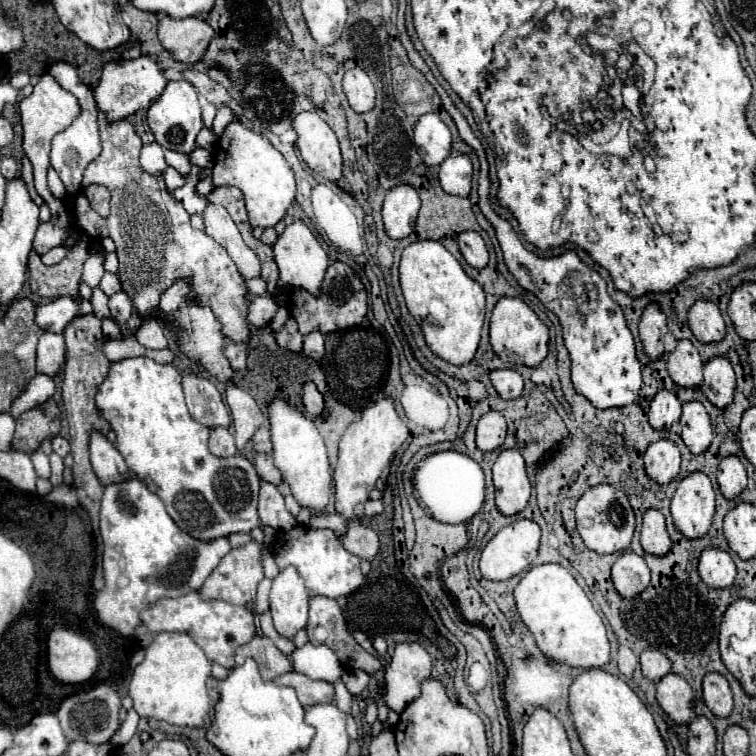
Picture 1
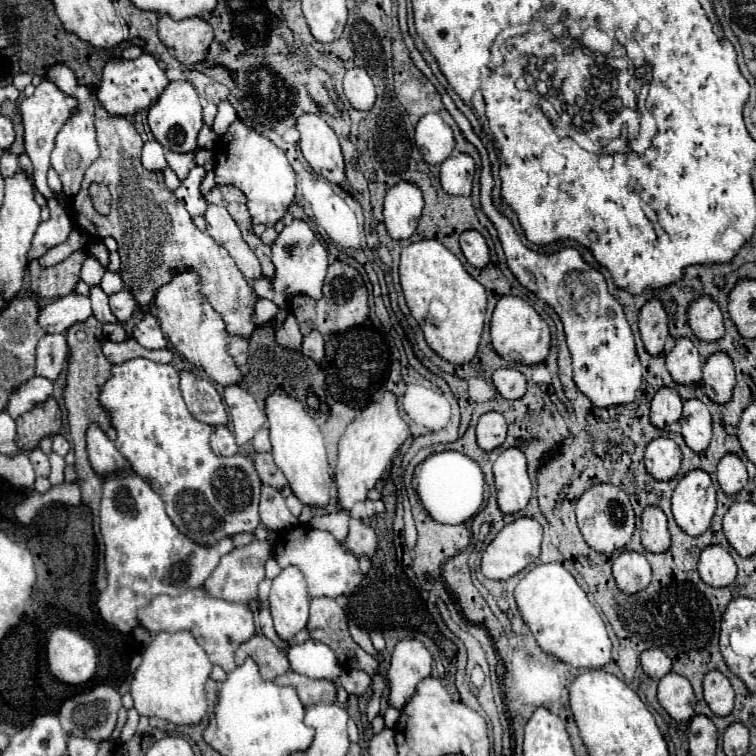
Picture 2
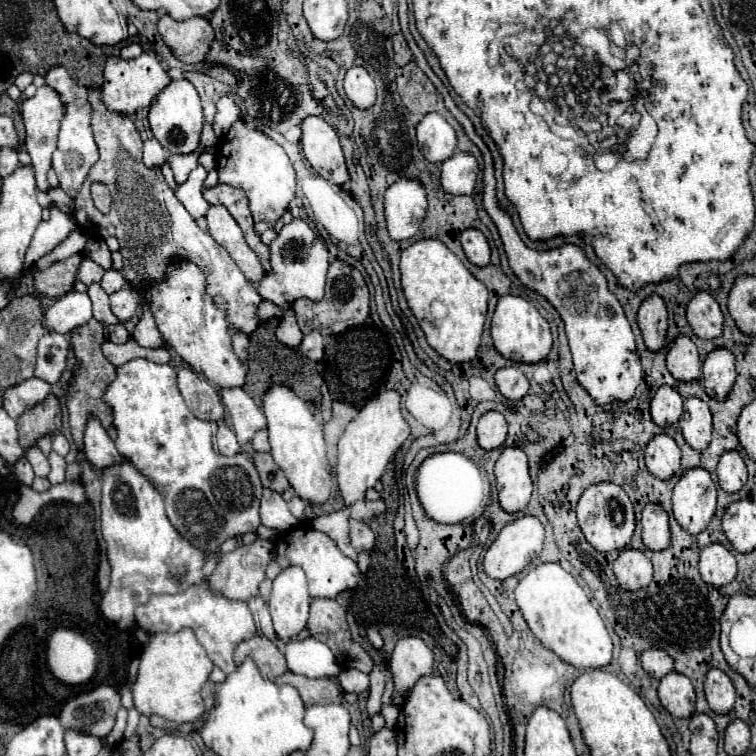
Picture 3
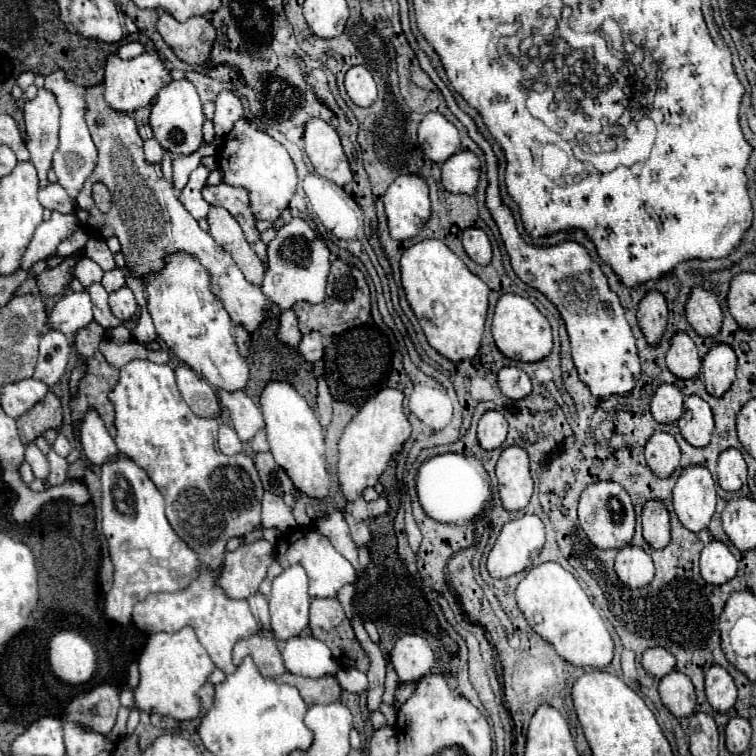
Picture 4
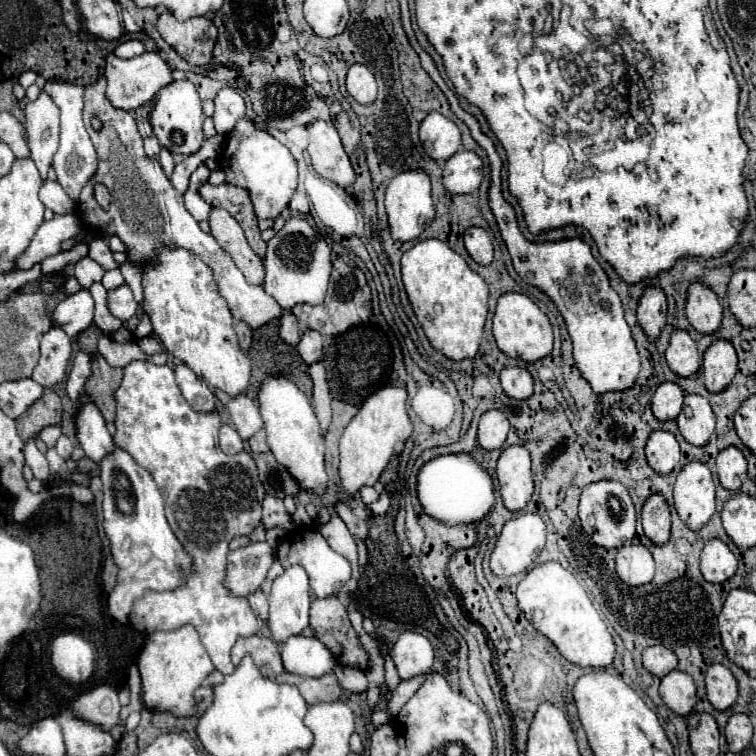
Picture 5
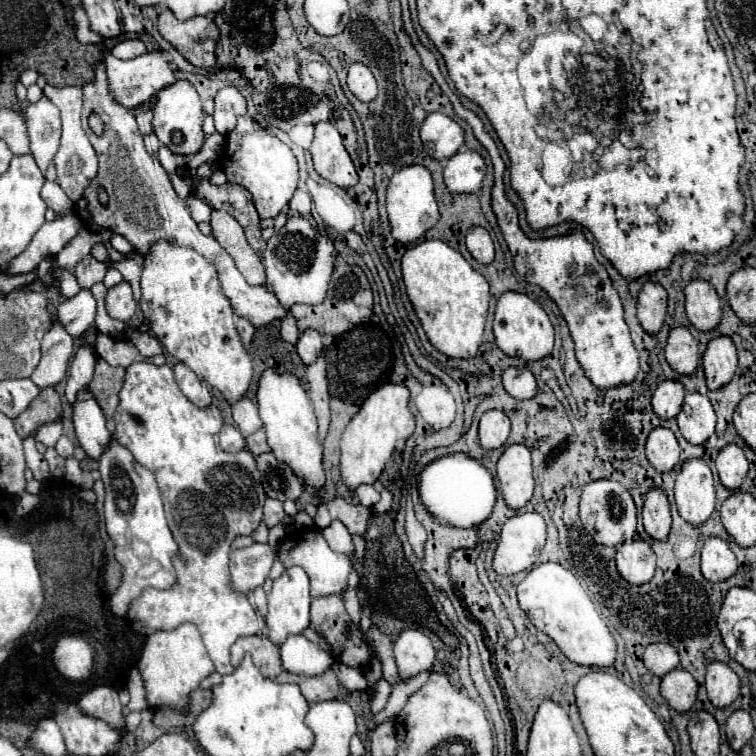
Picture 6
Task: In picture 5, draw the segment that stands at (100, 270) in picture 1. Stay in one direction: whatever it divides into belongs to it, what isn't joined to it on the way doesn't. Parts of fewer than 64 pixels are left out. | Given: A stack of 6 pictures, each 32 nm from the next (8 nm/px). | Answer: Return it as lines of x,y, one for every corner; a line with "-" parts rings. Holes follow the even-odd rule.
90,256
82,258
74,266
74,276
76,276
76,280
80,282
82,288
90,288
94,282
100,282
102,276
104,276
104,272
106,270
98,262
94,262

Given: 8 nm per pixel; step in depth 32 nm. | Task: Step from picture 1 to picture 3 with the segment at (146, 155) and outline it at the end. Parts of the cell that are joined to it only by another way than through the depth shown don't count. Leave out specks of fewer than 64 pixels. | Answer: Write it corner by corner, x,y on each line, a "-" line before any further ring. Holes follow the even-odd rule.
158,140
144,142
144,164
146,166
162,166
166,160
166,150
160,146

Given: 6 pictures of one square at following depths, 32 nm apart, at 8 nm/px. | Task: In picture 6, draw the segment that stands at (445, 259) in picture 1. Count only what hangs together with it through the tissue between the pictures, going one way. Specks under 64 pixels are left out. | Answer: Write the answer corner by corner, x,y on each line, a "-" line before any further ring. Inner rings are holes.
424,240
402,256
402,276
408,298
430,344
450,358
472,358
482,344
488,316
490,286
466,258
442,240

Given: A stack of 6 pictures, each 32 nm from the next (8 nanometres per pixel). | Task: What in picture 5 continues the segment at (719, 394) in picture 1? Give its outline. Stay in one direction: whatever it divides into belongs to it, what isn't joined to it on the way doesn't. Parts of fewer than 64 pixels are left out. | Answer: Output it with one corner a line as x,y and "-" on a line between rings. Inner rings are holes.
714,340
702,360
702,372
704,372
704,384
708,392
720,392
724,390
734,374
738,370
736,350
728,340

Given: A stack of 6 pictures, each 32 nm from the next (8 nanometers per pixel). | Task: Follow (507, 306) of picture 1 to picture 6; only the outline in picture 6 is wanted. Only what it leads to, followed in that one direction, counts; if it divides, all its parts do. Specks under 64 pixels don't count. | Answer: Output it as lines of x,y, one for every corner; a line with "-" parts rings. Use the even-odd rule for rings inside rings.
504,292
498,298
494,312
494,336
496,344
508,356
516,356
522,360
540,360
552,352
554,346
554,326
548,314
526,294
520,292

